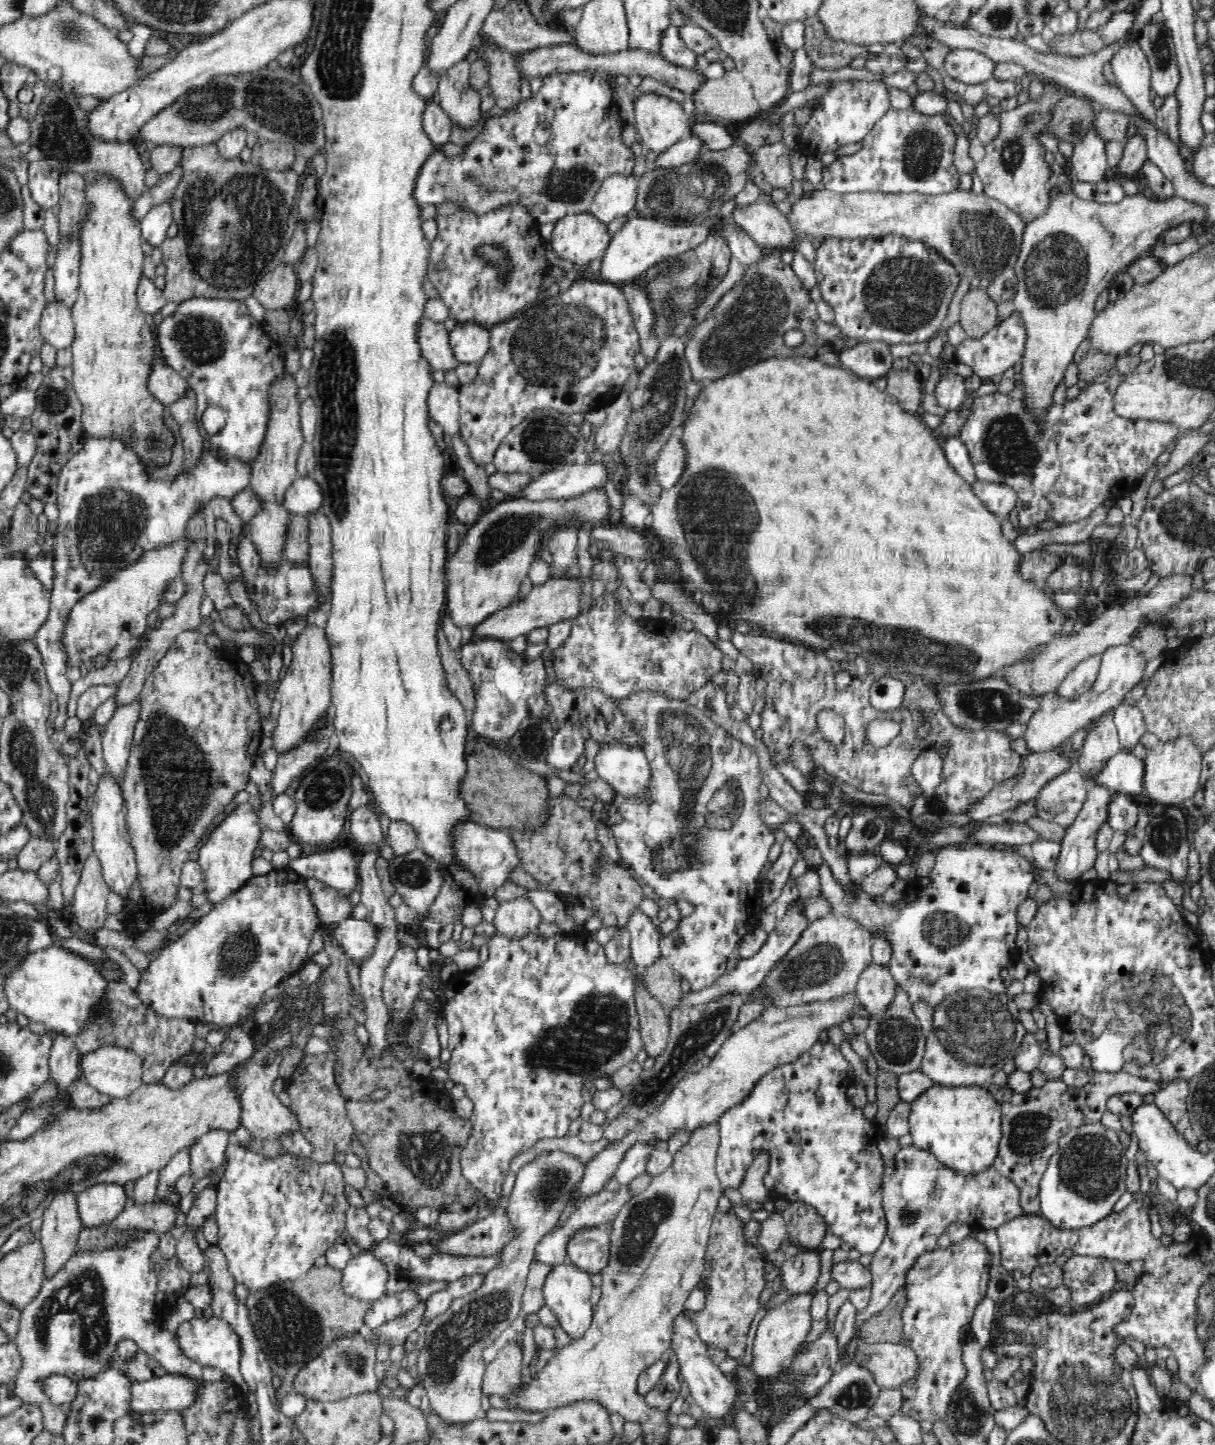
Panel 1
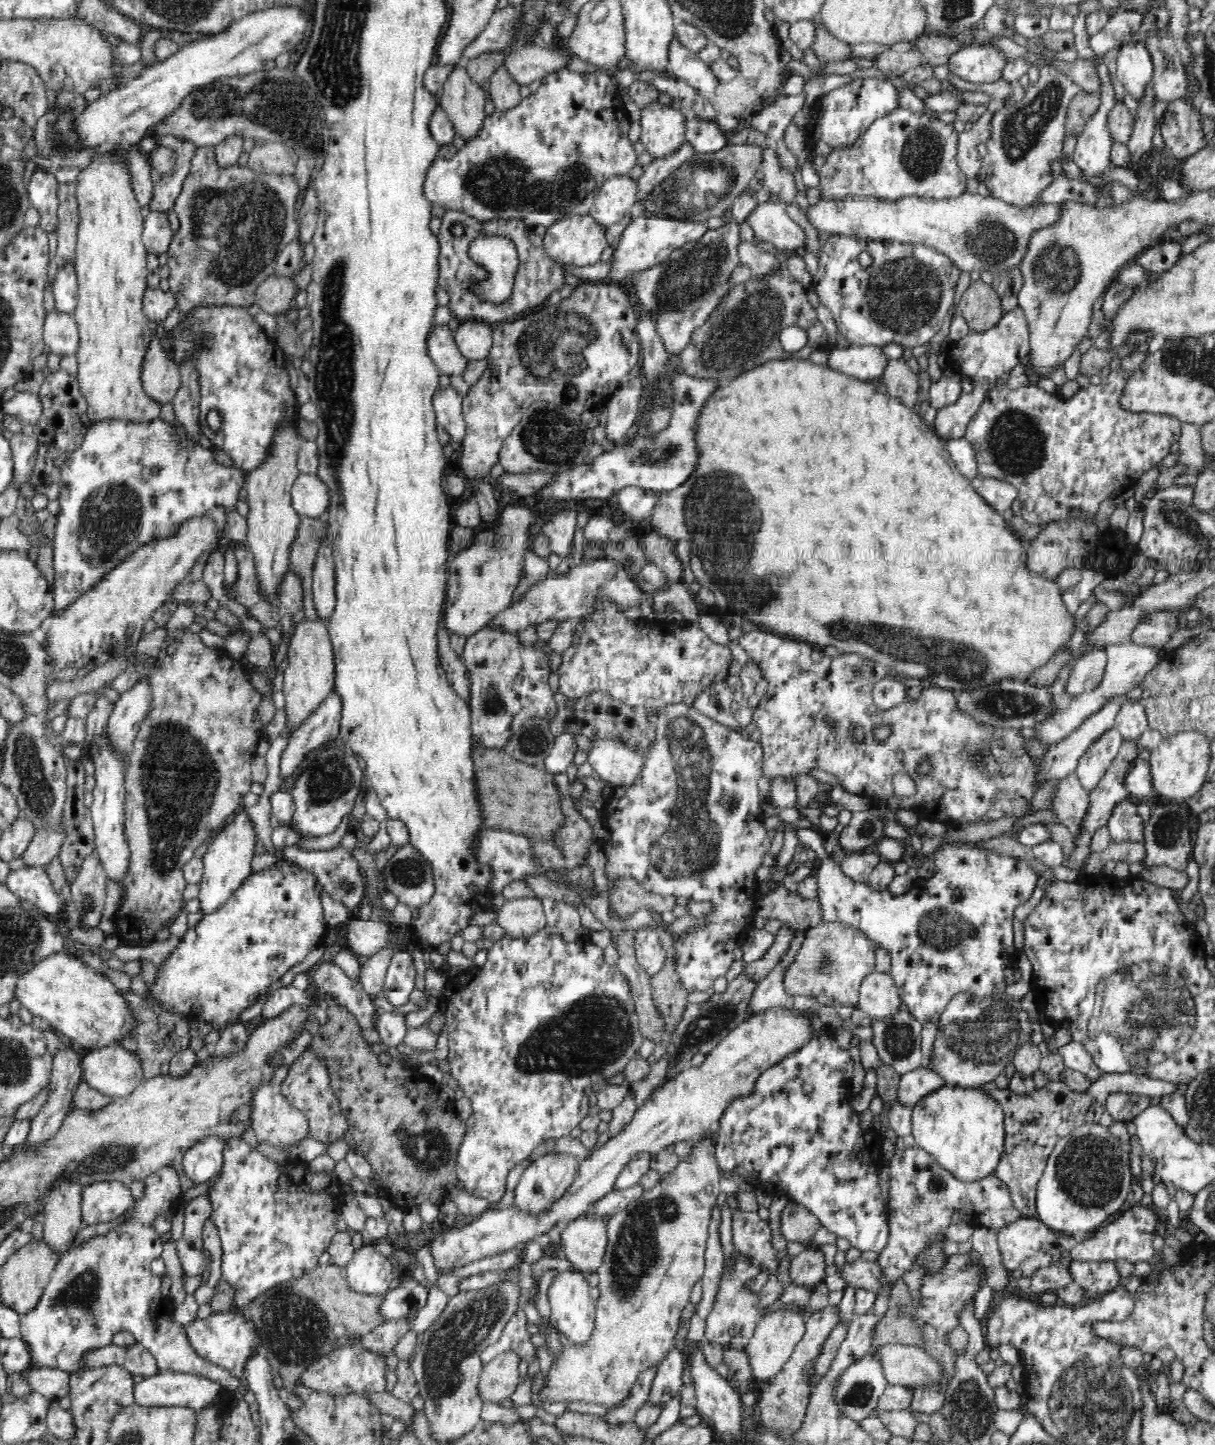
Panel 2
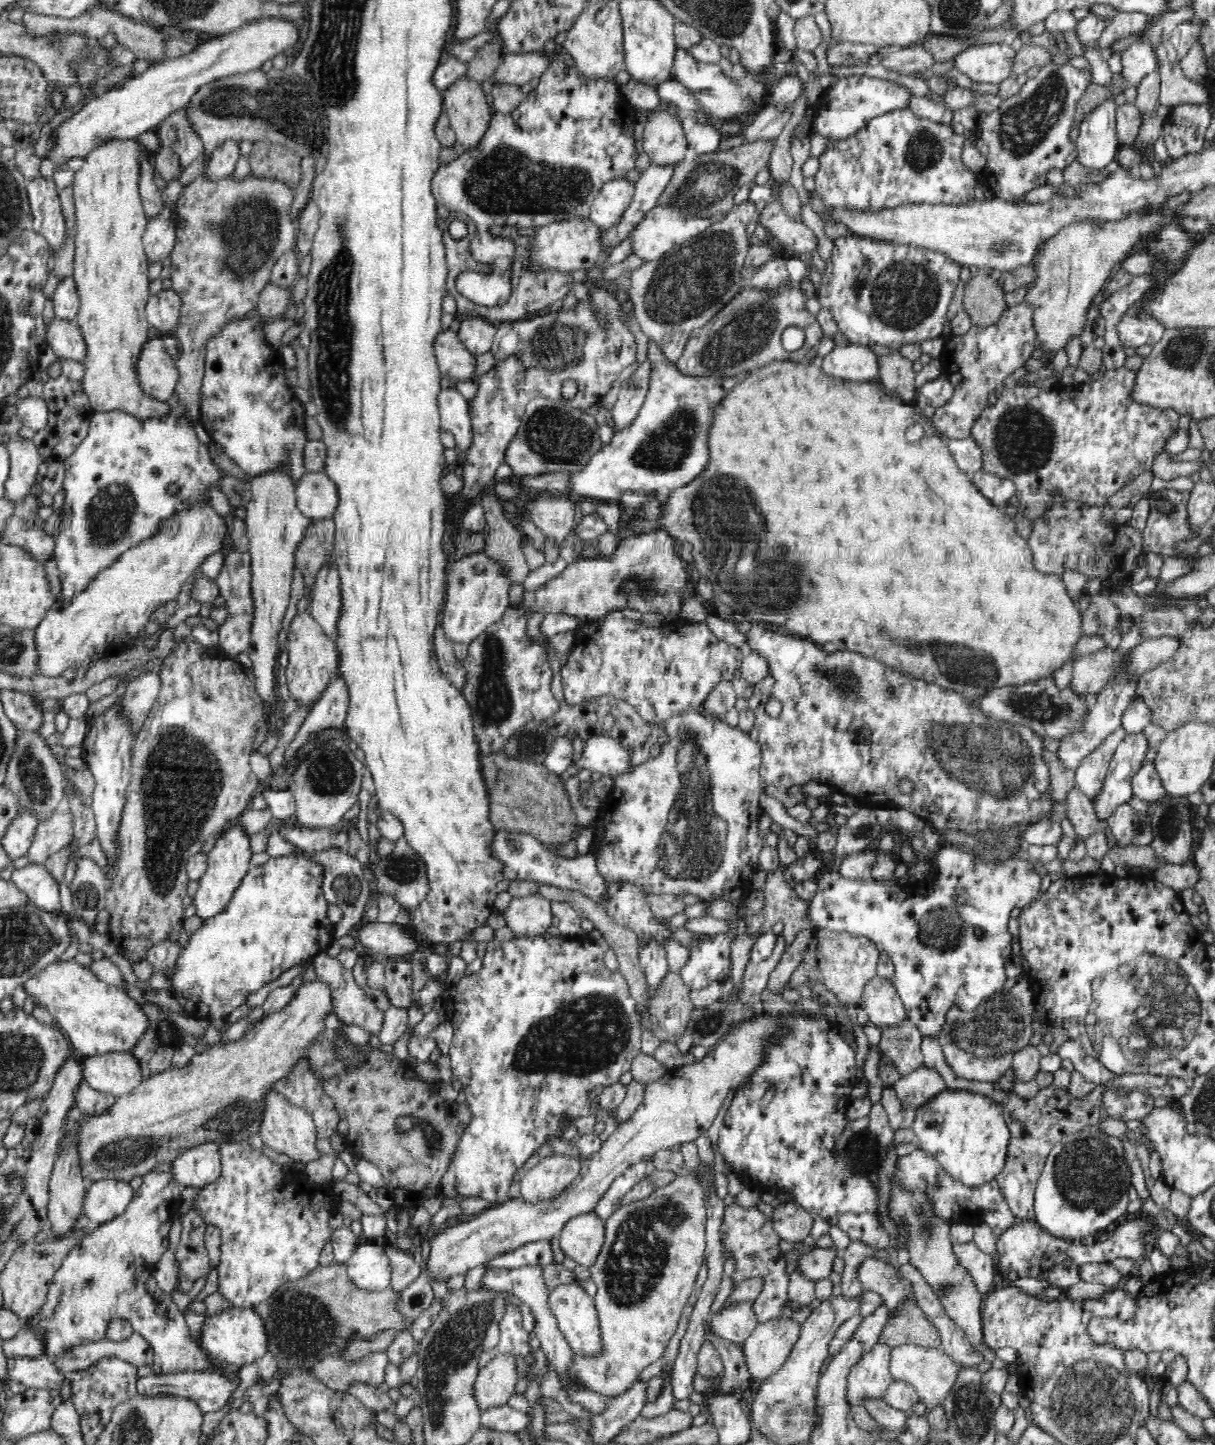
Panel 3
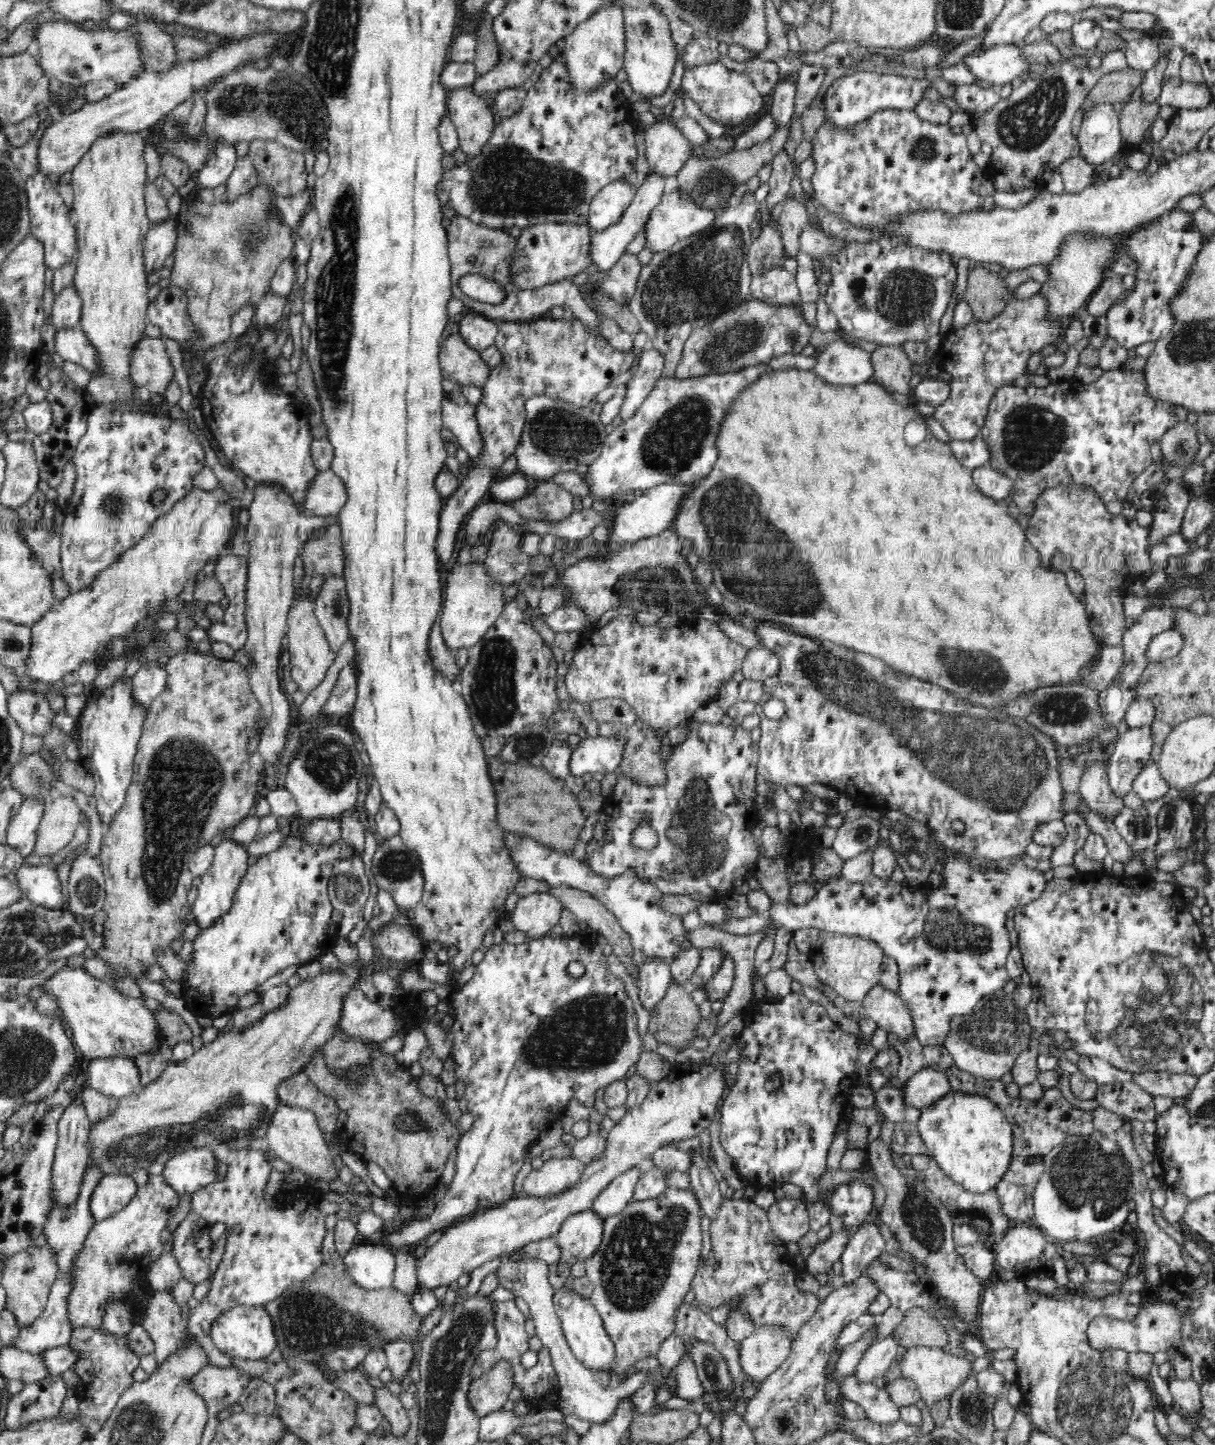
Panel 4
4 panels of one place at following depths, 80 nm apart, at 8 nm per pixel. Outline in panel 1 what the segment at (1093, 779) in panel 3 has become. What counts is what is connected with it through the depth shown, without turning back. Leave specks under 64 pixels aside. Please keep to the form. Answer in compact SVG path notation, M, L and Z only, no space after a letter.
M1112 711L1098 717L1098 724L1088 734L1082 754L1078 758L1078 766L1084 780L1096 778L1110 758L1123 751L1120 745L1117 728L1113 723Z

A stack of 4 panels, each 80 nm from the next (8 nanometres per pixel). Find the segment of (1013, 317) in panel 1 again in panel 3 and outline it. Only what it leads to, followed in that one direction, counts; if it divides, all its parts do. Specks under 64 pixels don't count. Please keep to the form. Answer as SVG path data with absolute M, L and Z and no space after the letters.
M1026 300L1007 306L1002 316L988 326L972 324L964 334L944 338L940 360L944 373L954 379L954 394L930 418L935 429L945 439L971 438L978 418L989 406L991 394L1004 385L1010 374L1023 368L1040 346L1042 339L1034 325L1034 305Z

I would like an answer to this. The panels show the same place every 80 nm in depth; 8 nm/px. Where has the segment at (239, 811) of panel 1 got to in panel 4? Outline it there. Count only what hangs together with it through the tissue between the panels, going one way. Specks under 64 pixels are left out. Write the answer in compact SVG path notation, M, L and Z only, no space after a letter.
M227 834L216 848L217 852L212 867L201 877L202 882L198 887L193 905L193 912L196 917L194 921L196 921L200 930L213 928L220 918L226 917L226 914L231 912L236 890L238 890L248 868L249 855L246 853L246 848L232 843Z

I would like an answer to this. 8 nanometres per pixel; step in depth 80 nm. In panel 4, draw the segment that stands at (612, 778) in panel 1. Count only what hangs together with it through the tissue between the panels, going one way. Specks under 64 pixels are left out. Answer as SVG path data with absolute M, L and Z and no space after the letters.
M589 737L580 740L578 746L571 750L569 767L573 776L596 774L596 772L605 775L608 772L616 772L618 766L623 763L625 763L625 750L620 740L614 740L611 737Z

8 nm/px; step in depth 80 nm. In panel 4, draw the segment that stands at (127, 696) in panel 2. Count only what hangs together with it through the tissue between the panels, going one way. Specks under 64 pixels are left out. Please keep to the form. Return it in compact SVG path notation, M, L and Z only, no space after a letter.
M145 662L137 670L133 679L134 697L149 708L151 702L166 688L168 671L155 662Z

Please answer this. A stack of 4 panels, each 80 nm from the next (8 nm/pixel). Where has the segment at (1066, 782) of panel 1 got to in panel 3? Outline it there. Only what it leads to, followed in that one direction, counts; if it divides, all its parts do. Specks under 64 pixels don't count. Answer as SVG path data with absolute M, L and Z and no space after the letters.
M1078 785L1074 786L1074 790L1068 792L1068 796L1064 799L1066 817L1072 819L1074 829L1080 832L1084 838L1101 832L1108 840L1109 850L1120 851L1122 844L1114 835L1110 823L1107 819L1100 819L1096 813L1096 805L1085 797Z

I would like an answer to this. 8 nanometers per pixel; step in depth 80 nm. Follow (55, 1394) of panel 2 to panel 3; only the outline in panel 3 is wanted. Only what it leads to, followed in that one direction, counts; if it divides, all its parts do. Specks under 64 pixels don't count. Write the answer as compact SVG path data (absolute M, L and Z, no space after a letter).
M46 1353L34 1358L6 1358L6 1374L27 1388L61 1388L66 1377L56 1371Z

